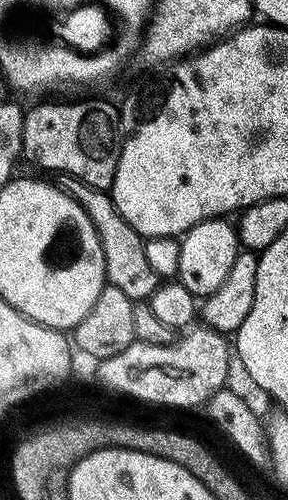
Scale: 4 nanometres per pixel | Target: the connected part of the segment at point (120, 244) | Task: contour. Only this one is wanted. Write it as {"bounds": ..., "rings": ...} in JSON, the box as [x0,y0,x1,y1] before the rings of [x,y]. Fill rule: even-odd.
{"bounds":[53,172,161,301],"rings":[[[64,172],[54,177],[53,183],[75,199],[81,210],[85,210],[85,214],[89,214],[89,222],[93,222],[97,238],[101,242],[101,250],[105,254],[107,284],[117,287],[132,301],[150,301],[151,295],[160,286],[161,278],[153,270],[153,266],[149,266],[144,237],[140,236],[137,230],[133,230],[133,226],[129,226],[125,218],[121,218],[117,206],[111,200],[110,191],[89,186]]]}

